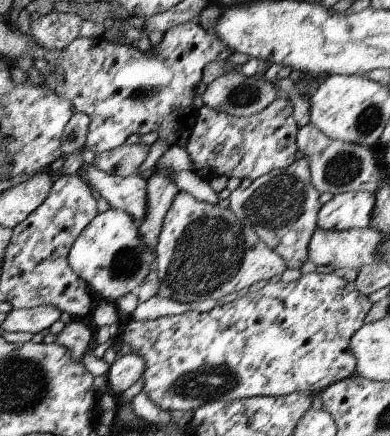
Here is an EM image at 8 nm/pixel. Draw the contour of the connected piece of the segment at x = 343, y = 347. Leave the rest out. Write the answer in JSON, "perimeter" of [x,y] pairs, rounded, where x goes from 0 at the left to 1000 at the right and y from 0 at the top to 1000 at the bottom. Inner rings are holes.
{"perimeter":[[[864,622],[838,628],[797,624],[777,628],[769,640],[738,649],[723,642],[710,649],[687,647],[672,663],[636,667],[623,681],[613,679],[595,693],[556,700],[536,716],[490,711],[459,722],[413,725],[395,734],[336,732],[315,750],[310,787],[336,791],[341,810],[362,814],[372,823],[372,851],[362,860],[369,885],[359,904],[367,904],[377,915],[387,915],[403,933],[421,940],[505,943],[510,933],[521,933],[526,924],[541,924],[541,920],[546,924],[556,917],[590,922],[608,915],[644,913],[646,908],[715,911],[762,897],[800,897],[810,906],[836,888],[854,883],[854,878],[864,878],[913,856],[910,839],[915,828],[910,828],[905,810],[895,805],[895,782],[900,782],[905,764],[931,750],[931,732],[946,718],[951,702],[954,695],[946,690],[946,681],[931,677],[915,663],[908,644],[890,644],[874,624]]]}

